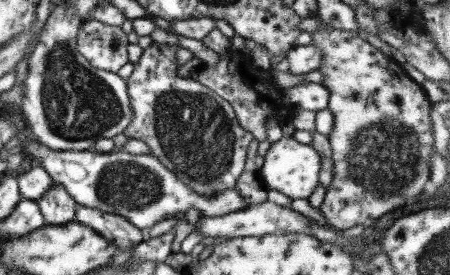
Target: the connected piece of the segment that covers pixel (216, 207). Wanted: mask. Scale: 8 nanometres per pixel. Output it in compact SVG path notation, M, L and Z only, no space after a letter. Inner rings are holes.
M27 135L21 140L19 149L37 159L54 183L62 185L78 205L122 215L139 229L149 229L155 223L173 218L181 211L186 213L189 209L198 209L203 216L219 217L247 207L241 190L237 188L217 192L214 196L195 193L152 154L135 155L121 149L109 153L96 152L94 149L55 151L32 141Z

